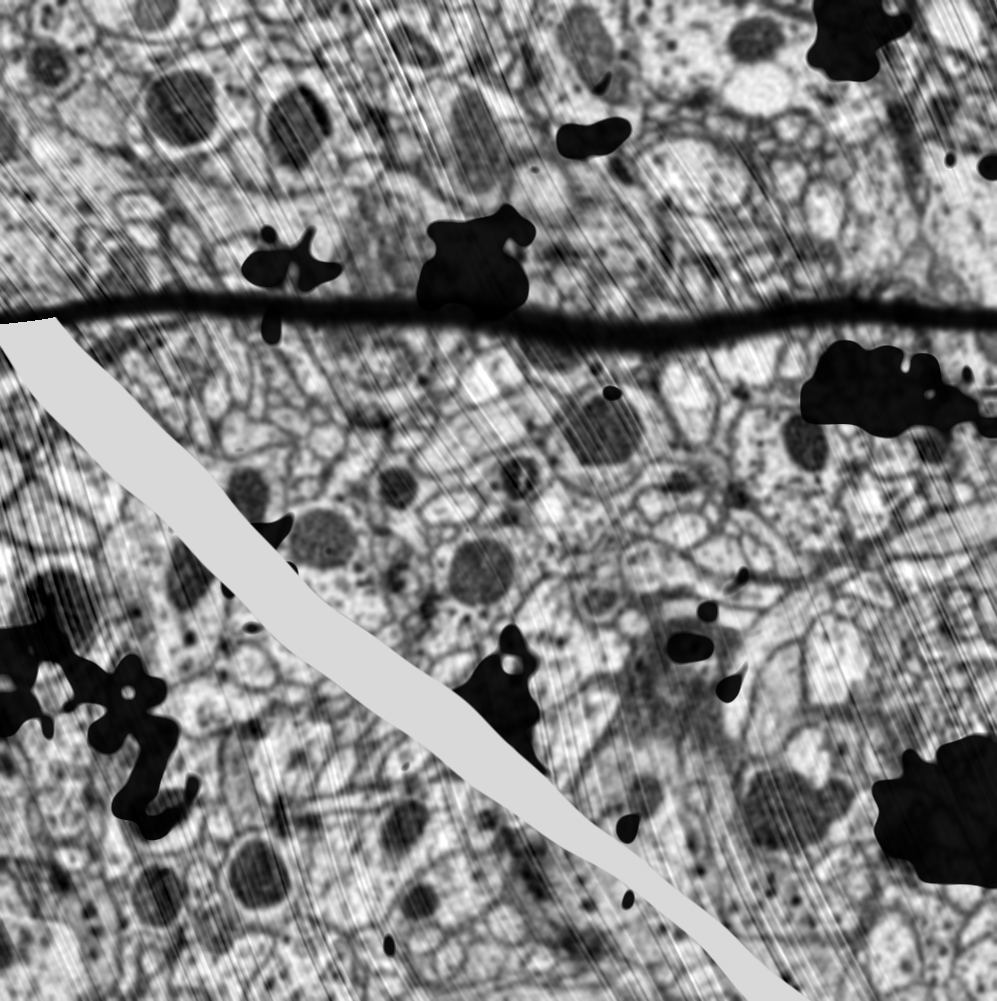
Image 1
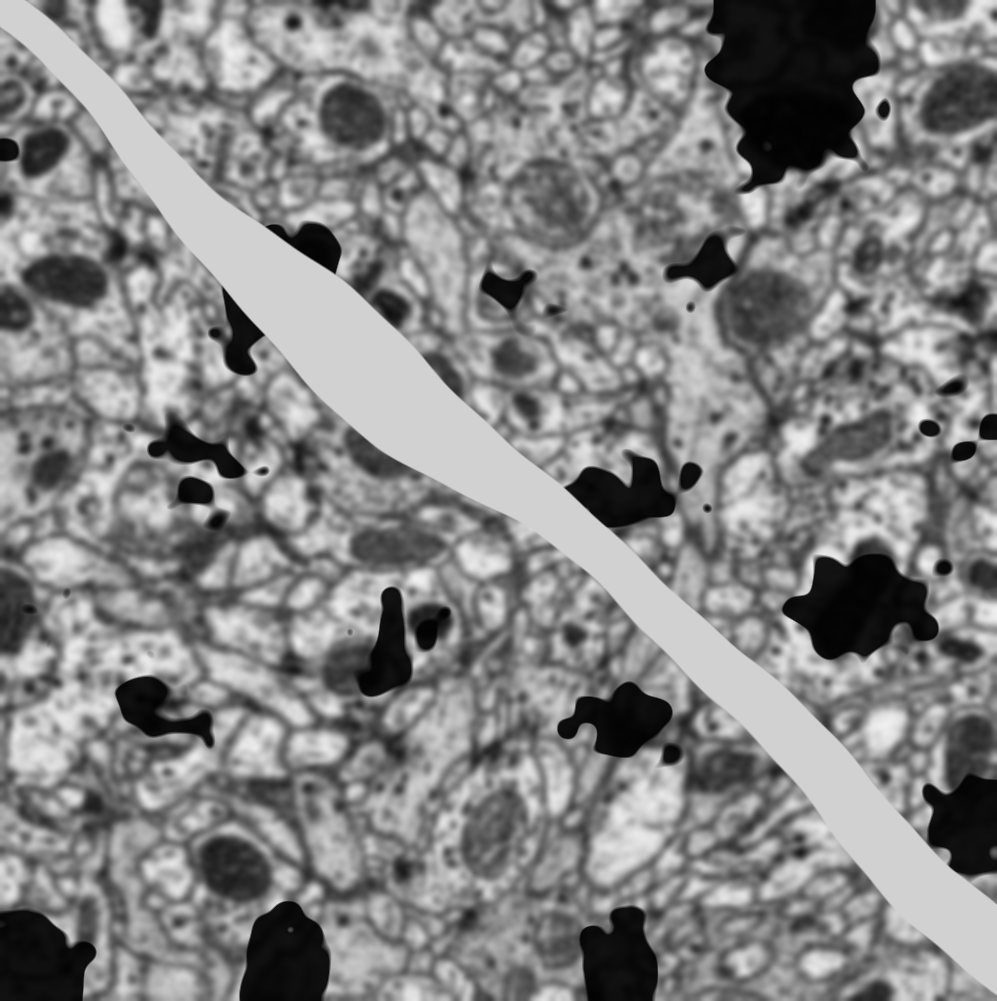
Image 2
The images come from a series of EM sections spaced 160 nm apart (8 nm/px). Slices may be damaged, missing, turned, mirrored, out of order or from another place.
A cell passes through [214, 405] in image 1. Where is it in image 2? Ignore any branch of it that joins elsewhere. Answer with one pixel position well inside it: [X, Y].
[493, 40]

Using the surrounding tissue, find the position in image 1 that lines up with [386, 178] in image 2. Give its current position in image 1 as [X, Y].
[379, 508]

